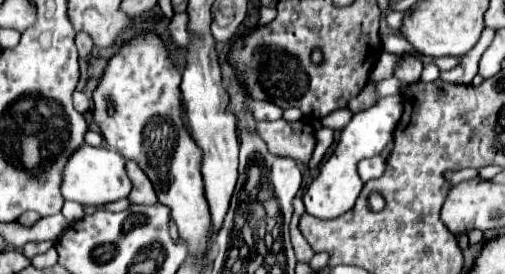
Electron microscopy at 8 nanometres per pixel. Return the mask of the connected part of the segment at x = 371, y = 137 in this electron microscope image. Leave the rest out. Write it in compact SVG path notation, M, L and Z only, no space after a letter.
M401 94L387 96L377 103L379 103L379 106L385 106L385 110L375 112L379 106L373 106L373 108L361 110L361 112L355 112L353 118L349 120L349 124L341 130L339 144L337 144L333 156L321 166L319 176L311 182L311 186L307 188L307 192L303 196L303 204L305 204L307 214L327 220L327 218L337 218L343 212L353 208L353 204L355 204L355 200L357 200L357 196L363 188L363 182L357 174L357 162L363 160L363 158L379 156L383 152L383 148L391 142L393 130L395 130L395 126L400 120L399 118L401 118L400 104L403 111L403 97Z

